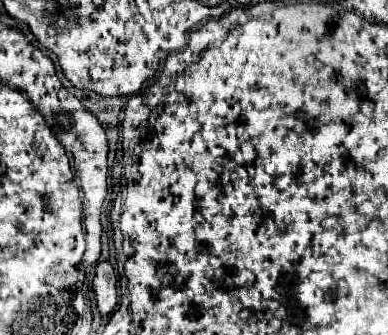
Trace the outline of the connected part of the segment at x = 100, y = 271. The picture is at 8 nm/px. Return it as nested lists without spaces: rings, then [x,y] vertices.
[[[103,261],[97,265],[95,279],[93,279],[93,291],[97,297],[97,307],[101,315],[109,315],[117,307],[117,275],[109,261]]]

